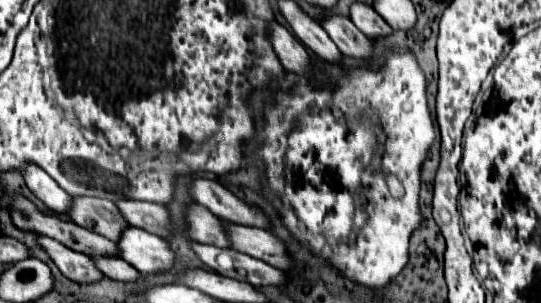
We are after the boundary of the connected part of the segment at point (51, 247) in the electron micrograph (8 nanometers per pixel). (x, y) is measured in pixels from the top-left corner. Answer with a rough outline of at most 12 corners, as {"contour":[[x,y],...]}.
{"contour":[[48,238],[38,246],[74,282],[104,278],[86,254]]}

